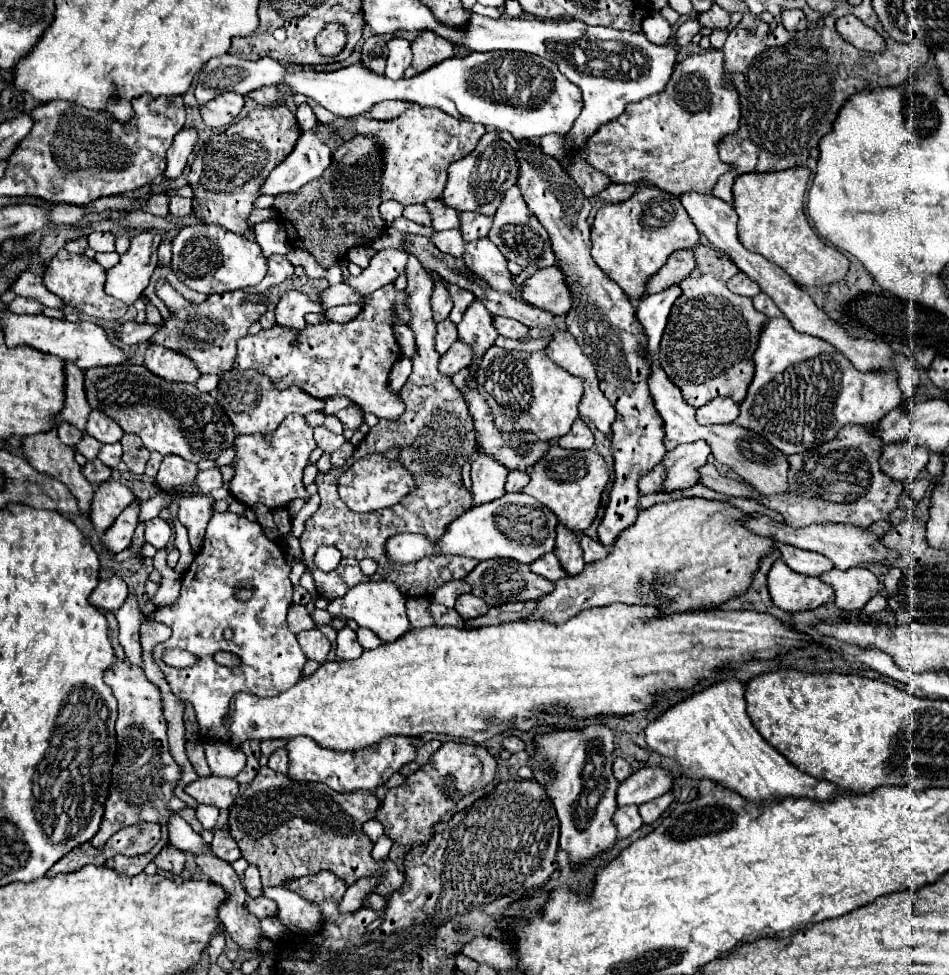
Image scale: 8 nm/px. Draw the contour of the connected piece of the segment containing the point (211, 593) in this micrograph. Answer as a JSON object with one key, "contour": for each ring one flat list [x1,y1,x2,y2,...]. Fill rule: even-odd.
{"contour":[[214,512,212,520,206,528,206,538,204,538,202,550,198,552,198,556,194,558,190,568,182,574,182,588,180,588,180,596,176,598,176,602,170,606,154,608,150,614,144,616,144,620,162,622,168,628,172,628,172,636,166,642,160,642,154,646,152,658,164,672,166,682,170,684,170,690,174,692,174,696,184,702,190,702,194,706,202,738,228,742,230,732,228,732,224,716,230,710,230,700,234,698,234,694,246,692,246,694,254,694,254,696,276,696,276,694,292,688,300,680,300,674,302,674,304,664,308,662,308,656,304,656,304,652,300,650,300,646,296,642,296,636,286,626,286,614,288,614,288,608,292,606,292,584,290,584,288,574,290,574,290,566,284,560,282,548,264,536,258,522,250,522,248,518,232,514,232,512],[232,588,248,588,248,590,252,590,252,598,246,602,238,602,234,598],[226,628,234,630,234,640,230,640,230,642,222,636,222,632],[166,648,188,650,198,658,198,662,190,668,168,668,162,662,162,652],[220,650,238,656,240,658,238,668,230,668,230,670,228,668,210,668,214,654]]}

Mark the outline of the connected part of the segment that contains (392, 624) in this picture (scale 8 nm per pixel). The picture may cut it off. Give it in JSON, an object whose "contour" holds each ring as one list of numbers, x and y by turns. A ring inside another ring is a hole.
{"contour":[[362,582,348,590,344,598,336,598,328,604,328,612,332,616,344,616,348,620,354,620,358,626,372,630,382,642,394,642,404,632,410,630,410,622,406,616,406,598,400,594,396,584,392,582]]}

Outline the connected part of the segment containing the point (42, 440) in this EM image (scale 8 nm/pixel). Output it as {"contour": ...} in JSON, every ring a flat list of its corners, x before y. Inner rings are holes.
{"contour":[[52,428,52,432,26,436,22,448,24,448,26,460,38,472,44,472,46,476,52,476,68,486,82,514,90,512,94,488,80,472,80,466,74,460,74,448,60,442,56,428]]}

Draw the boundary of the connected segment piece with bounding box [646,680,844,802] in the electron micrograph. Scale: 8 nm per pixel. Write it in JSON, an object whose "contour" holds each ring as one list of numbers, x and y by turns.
{"contour":[[726,680,718,682,684,702,678,702,672,706,668,712,664,712,658,720,654,720,646,728,646,742,652,750,656,750,662,756,674,758,680,762,682,772,690,778,710,778,716,780,718,784,742,794,748,800,766,800,772,796,806,796,812,800,830,800,836,794,844,794,838,786,826,782,826,780,816,780,804,772,800,772,796,766,792,766,780,752,776,752,770,744,762,740,758,730,752,726,748,714,746,714,746,700,744,700,744,684,738,680]]}

